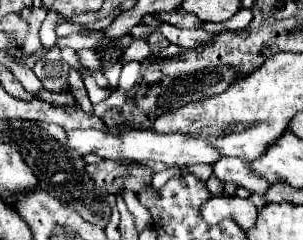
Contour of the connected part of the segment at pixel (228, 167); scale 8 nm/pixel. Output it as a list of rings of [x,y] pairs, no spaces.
[[[221,158],[219,162],[215,162],[213,176],[217,176],[225,184],[233,182],[233,184],[247,188],[249,192],[257,192],[257,194],[263,194],[269,188],[265,184],[265,180],[261,180],[259,176],[253,176],[253,172],[249,172],[249,162],[237,160],[237,158]]]

